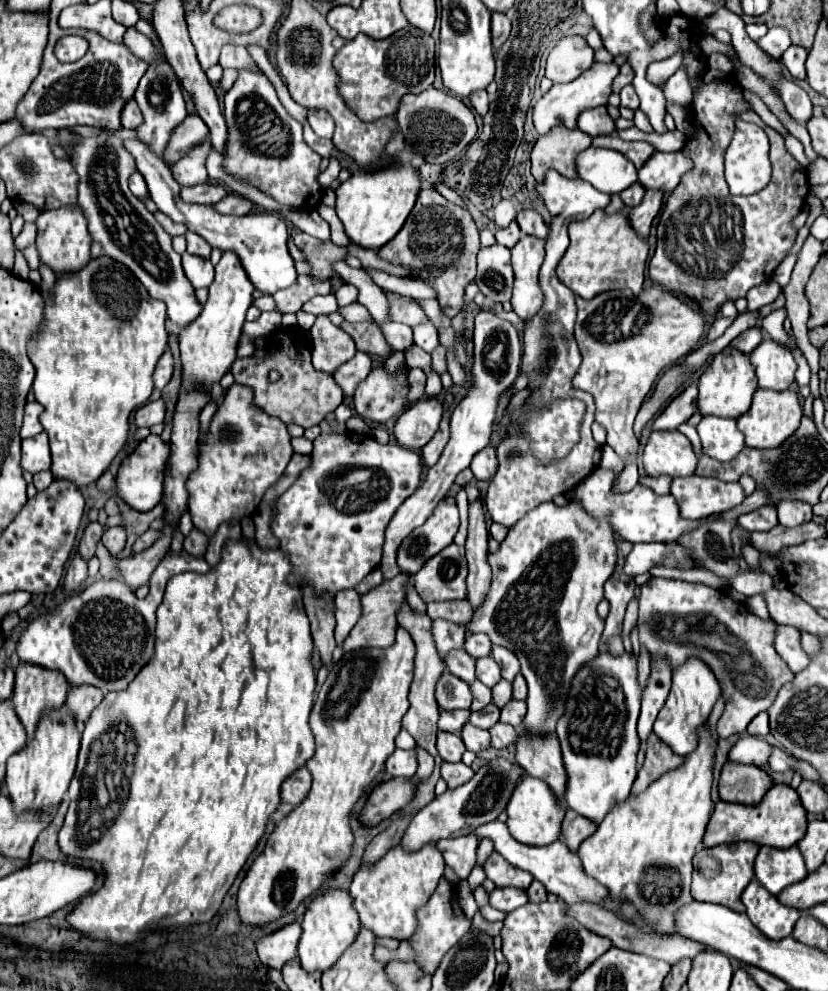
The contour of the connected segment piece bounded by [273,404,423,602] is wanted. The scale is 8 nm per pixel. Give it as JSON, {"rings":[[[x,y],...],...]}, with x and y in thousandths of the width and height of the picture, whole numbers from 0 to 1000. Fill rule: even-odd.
{"rings":[[[412,408],[402,420],[405,420],[405,432],[390,424],[388,440],[378,444],[378,456],[376,456],[376,470],[361,478],[361,482],[354,486],[354,490],[339,498],[335,505],[335,523],[330,523],[330,541],[337,545],[339,557],[349,561],[351,571],[364,581],[361,589],[373,589],[383,601],[388,601],[393,607],[402,605],[412,595],[429,593],[448,575],[453,575],[460,567],[463,547],[465,547],[465,531],[472,527],[477,515],[487,509],[492,501],[496,501],[504,490],[508,488],[508,458],[484,452],[482,448],[458,448],[448,440],[431,440],[424,438],[417,432],[419,422],[424,420],[424,412],[419,408]],[[421,472],[446,472],[455,480],[460,480],[460,488],[441,486],[441,501],[436,501],[434,507],[421,509],[417,498],[407,496],[407,484],[421,474]]]}

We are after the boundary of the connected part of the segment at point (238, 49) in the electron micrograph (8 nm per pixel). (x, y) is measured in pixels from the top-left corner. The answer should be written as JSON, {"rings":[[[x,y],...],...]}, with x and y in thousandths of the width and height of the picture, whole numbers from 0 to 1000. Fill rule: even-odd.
{"rings":[[[272,44],[267,48],[264,65],[269,69],[303,69],[303,71],[310,69],[310,65],[303,61],[298,50],[293,46],[281,46],[281,44]]]}

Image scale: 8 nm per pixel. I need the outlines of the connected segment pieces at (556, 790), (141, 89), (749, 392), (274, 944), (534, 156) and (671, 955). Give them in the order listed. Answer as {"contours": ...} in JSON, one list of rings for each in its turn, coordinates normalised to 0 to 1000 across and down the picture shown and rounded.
{"contours":[[[[629,741],[624,749],[624,771],[644,785],[658,787],[668,801],[682,809],[682,773],[678,765],[678,755],[673,743],[665,741],[663,745],[644,745]]],[[[190,46],[190,54],[194,59],[192,67],[182,67],[175,77],[170,79],[165,91],[163,91],[163,101],[173,113],[173,125],[163,129],[163,139],[170,141],[173,145],[178,145],[190,157],[197,157],[204,139],[209,137],[209,131],[223,121],[226,111],[223,111],[223,101],[219,95],[219,87],[216,81],[209,73],[209,69],[204,67],[204,63],[199,61],[197,52]]],[[[878,349],[873,355],[864,357],[854,373],[844,379],[844,416],[849,420],[864,418],[873,422],[890,422],[900,418],[907,410],[909,396],[914,394],[914,379],[909,367],[905,365],[905,357],[890,355],[890,351]]],[[[356,930],[310,949],[310,961],[315,971],[330,979],[339,979],[347,971],[359,967],[361,947],[364,947],[364,934]]],[[[670,127],[663,135],[651,137],[649,145],[646,145],[644,151],[641,151],[641,174],[644,174],[646,182],[653,182],[653,180],[658,178],[658,172],[663,172],[663,170],[670,170],[673,174],[678,174],[678,176],[685,178],[685,180],[694,180],[694,157],[697,157],[702,151],[711,149],[711,147],[714,147],[714,139],[707,137],[707,135],[704,135],[702,131],[697,131],[697,129],[687,131],[687,129],[682,129],[682,127]]],[[[694,910],[690,914],[685,914],[682,918],[690,926],[694,926],[697,930],[702,930],[702,934],[707,934],[709,938],[716,938],[719,942],[726,942],[728,947],[736,947],[740,951],[743,957],[750,957],[750,959],[760,959],[760,961],[772,961],[772,963],[779,963],[779,965],[786,965],[786,967],[793,967],[793,969],[803,969],[808,973],[815,973],[820,971],[822,967],[839,967],[851,955],[844,953],[844,951],[837,951],[822,942],[810,942],[810,945],[796,945],[796,942],[784,942],[784,940],[777,940],[777,938],[769,938],[764,932],[750,928],[748,924],[728,918],[726,914],[721,912],[714,912],[714,910]]]]}

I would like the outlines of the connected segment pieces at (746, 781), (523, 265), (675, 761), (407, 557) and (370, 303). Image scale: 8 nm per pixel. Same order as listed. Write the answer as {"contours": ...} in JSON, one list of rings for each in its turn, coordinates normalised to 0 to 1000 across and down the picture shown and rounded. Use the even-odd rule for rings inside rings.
{"contours":[[[[876,769],[868,785],[868,803],[890,803],[895,811],[917,811],[931,791],[929,781],[914,773]]],[[[632,236],[617,254],[622,274],[617,309],[627,321],[639,323],[653,313],[658,305],[658,299],[653,297],[651,289],[651,270],[658,260],[658,244]]],[[[786,741],[781,749],[779,769],[769,779],[769,787],[764,789],[762,801],[774,801],[781,793],[786,793],[786,789],[796,785],[796,781],[803,781],[822,771],[825,771],[825,763],[813,761],[806,751],[801,751],[791,741]]],[[[530,507],[525,517],[516,523],[516,527],[501,533],[479,555],[479,569],[484,577],[501,579],[511,573],[511,569],[530,559],[547,547],[547,541],[554,533],[554,517],[550,509]]],[[[407,264],[407,276],[417,285],[431,289],[431,293],[434,293],[431,305],[438,307],[446,313],[446,317],[450,319],[453,325],[458,325],[458,327],[472,325],[472,321],[470,321],[470,305],[467,305],[465,297],[448,285],[448,281],[438,272],[424,270],[424,268],[419,268],[419,264]]]]}

